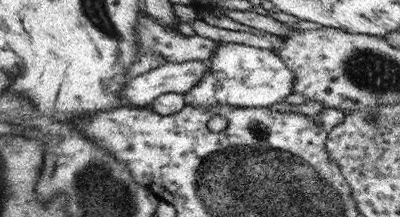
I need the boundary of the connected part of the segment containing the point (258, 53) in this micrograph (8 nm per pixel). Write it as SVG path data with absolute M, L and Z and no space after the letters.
M237 43L216 45L214 55L203 60L208 66L204 77L184 93L184 101L194 106L214 106L216 104L241 108L263 108L280 103L292 93L294 76L292 71L272 51Z

